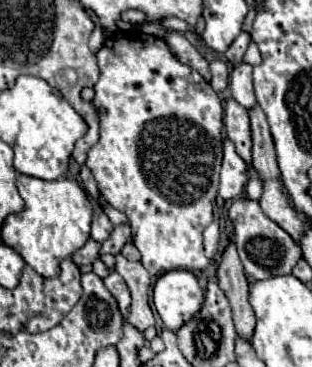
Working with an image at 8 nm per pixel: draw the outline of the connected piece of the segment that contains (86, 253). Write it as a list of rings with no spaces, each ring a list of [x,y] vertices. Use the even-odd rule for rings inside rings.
[[[88,239],[88,243],[86,243],[82,249],[78,249],[78,251],[72,255],[72,259],[74,259],[74,263],[80,265],[80,267],[92,265],[92,263],[98,259],[98,249],[100,249],[100,243],[94,241],[94,239]]]

